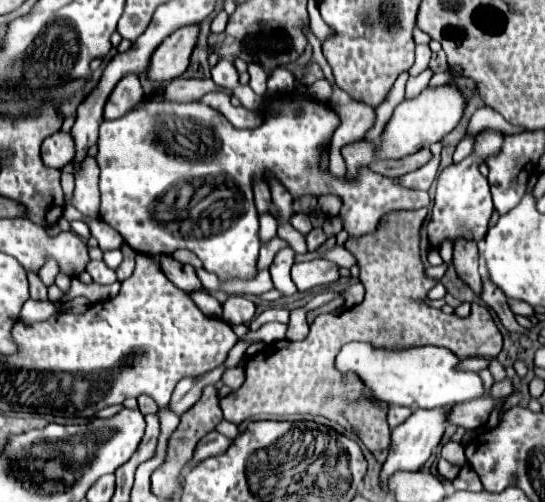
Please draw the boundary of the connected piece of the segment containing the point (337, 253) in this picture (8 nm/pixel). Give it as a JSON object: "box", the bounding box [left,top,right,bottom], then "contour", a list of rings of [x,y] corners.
{"box":[302,244,354,268],"contour":[[[334,244],[332,248],[324,248],[324,250],[316,250],[316,252],[308,252],[302,256],[304,260],[316,260],[316,258],[322,258],[322,260],[334,260],[336,266],[340,268],[350,268],[354,266],[354,256],[342,246],[342,244]]]}

